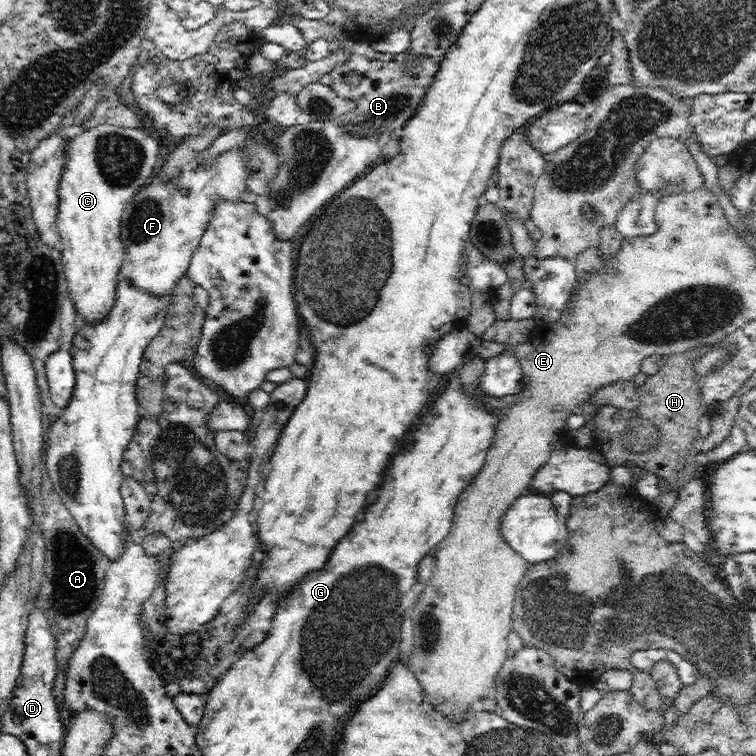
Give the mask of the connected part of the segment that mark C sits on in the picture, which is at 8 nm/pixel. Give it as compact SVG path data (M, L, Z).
M100 123L98 126L89 128L79 135L74 136L69 140L67 149L65 150L65 165L62 178L59 182L58 192L60 194L59 201L59 214L56 220L61 243L59 249L61 252L61 261L63 264L63 270L68 285L68 294L76 307L76 314L83 317L84 322L92 324L92 322L102 322L104 318L108 318L107 314L110 309L113 308L116 298L118 276L120 276L121 266L126 256L124 243L121 241L121 218L123 216L124 209L132 201L132 198L140 191L145 185L155 178L153 175L154 164L158 160L159 148L161 144L158 138L155 138L150 132L136 128L124 128L122 126L109 125L108 123Z

